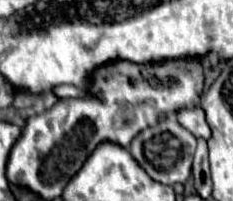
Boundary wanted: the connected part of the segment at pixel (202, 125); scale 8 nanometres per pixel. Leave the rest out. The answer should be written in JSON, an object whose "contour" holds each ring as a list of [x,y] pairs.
{"contour":[[[201,105],[197,107],[191,107],[191,109],[181,109],[177,111],[177,121],[189,129],[195,137],[203,137],[203,139],[208,140],[211,137],[211,129],[205,121],[205,111]]]}

